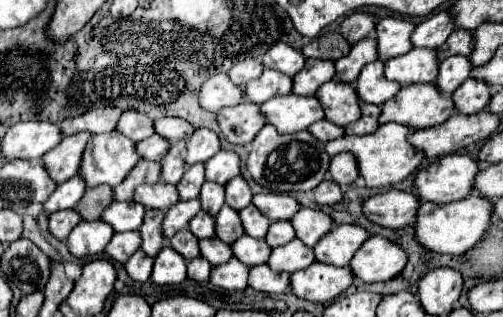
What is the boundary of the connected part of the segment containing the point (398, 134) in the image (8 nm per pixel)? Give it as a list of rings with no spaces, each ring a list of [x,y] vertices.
[[[385,123],[381,125],[375,133],[371,135],[347,135],[341,139],[333,139],[325,145],[325,151],[333,157],[341,151],[351,151],[357,157],[359,163],[359,175],[365,179],[367,187],[387,187],[403,181],[409,177],[425,159],[425,153],[415,149],[409,141],[409,127],[407,125],[397,125],[397,123]]]

